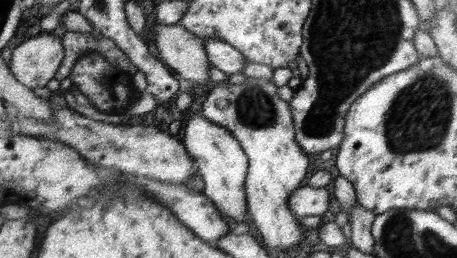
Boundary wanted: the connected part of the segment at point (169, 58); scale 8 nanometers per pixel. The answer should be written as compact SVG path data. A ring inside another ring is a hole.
M156 22L152 30L160 61L174 70L174 73L196 84L211 80L211 63L206 56L203 39L183 29L179 23L160 25Z

